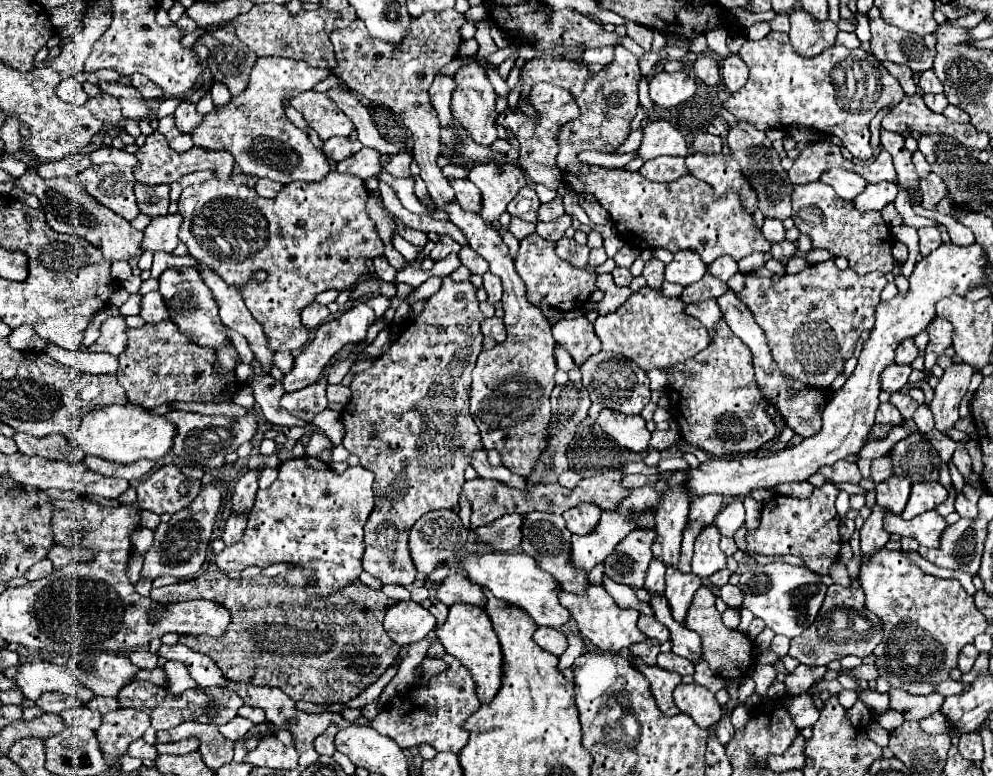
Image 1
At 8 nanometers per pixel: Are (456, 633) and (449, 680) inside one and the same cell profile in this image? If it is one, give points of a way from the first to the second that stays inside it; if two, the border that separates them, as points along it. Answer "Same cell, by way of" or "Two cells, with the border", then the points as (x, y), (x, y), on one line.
Two cells, with the border (437, 638), (444, 646), (444, 651), (458, 659), (472, 674), (472, 679), (475, 681), (475, 690), (481, 702)

